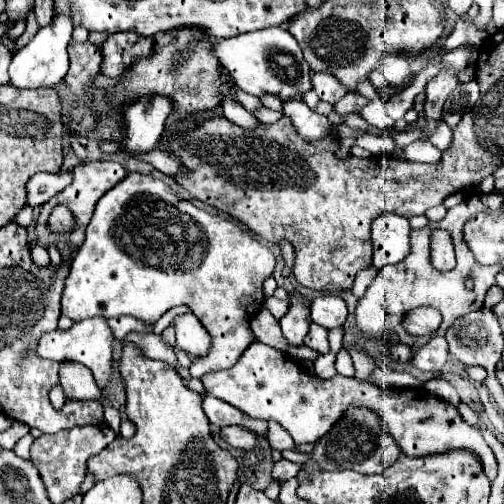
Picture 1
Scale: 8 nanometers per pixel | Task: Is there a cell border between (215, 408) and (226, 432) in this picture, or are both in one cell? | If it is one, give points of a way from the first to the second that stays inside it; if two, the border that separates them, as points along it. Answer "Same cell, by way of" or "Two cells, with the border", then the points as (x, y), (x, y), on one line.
Two cells, with the border (221, 428), (228, 427), (229, 425), (242, 425), (245, 426), (247, 429), (256, 431), (258, 434), (260, 434), (260, 436), (263, 437)

